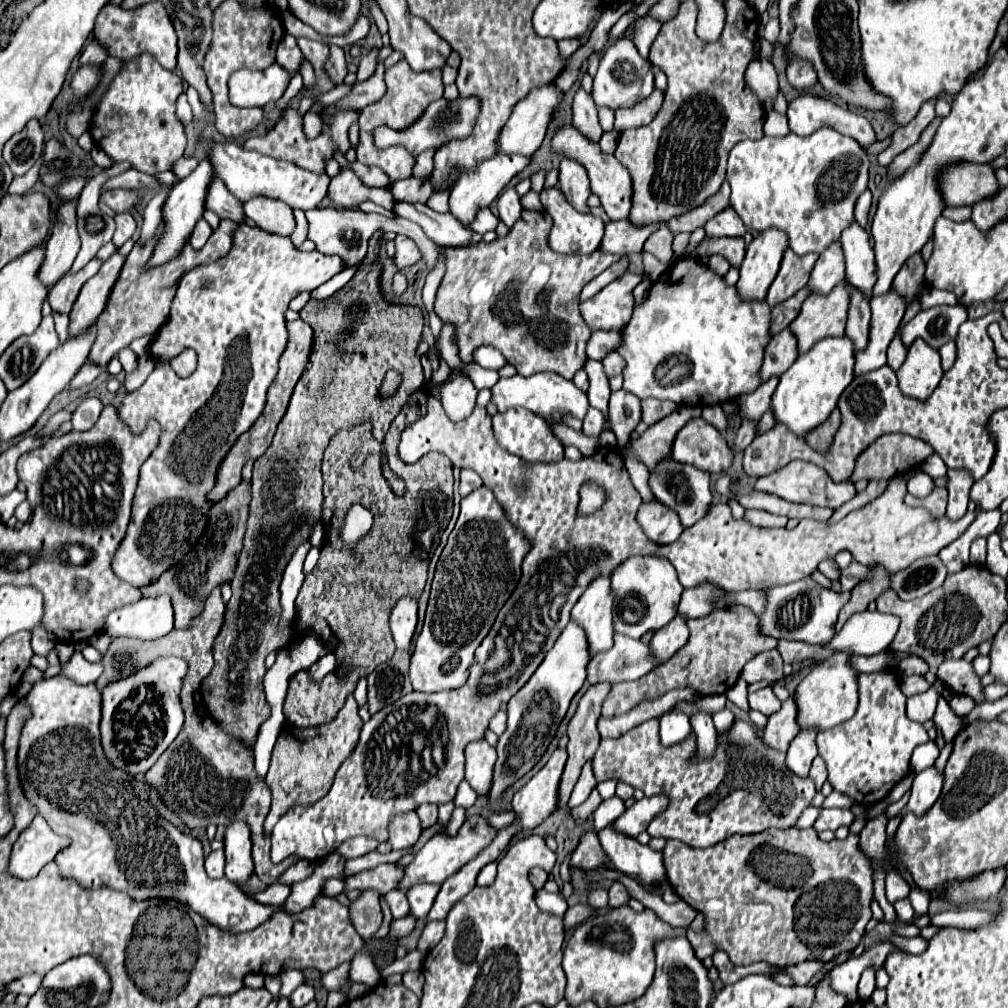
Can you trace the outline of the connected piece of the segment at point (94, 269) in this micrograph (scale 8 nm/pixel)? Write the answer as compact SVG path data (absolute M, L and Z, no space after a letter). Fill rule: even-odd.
M92 259L86 267L82 267L78 273L66 273L48 293L48 303L52 305L54 311L62 311L62 313L70 313L82 285L98 273L98 269L102 267L102 259Z

